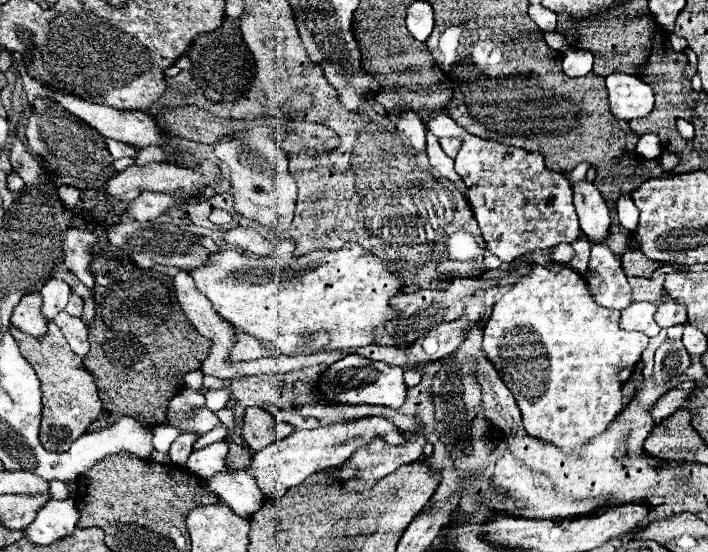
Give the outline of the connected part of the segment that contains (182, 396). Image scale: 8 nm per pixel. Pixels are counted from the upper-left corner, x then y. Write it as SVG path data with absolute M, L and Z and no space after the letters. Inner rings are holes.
M184 388L174 400L170 400L170 410L166 416L166 424L182 428L182 432L200 432L206 434L218 424L218 416L206 408L204 394L198 390Z

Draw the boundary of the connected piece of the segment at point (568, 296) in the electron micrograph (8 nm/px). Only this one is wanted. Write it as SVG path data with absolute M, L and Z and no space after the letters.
M554 264L552 268L530 268L530 274L508 288L496 302L492 316L484 328L484 354L492 360L502 380L512 388L522 412L528 436L556 444L564 452L574 452L580 444L598 436L622 412L622 386L634 372L638 358L648 346L648 336L626 332L618 326L620 312L612 312L594 304L588 296L584 278L568 266Z

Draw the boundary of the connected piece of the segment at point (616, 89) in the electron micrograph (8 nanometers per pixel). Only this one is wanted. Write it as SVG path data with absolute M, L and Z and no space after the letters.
M614 72L606 76L606 88L610 94L612 114L620 120L643 118L655 104L652 88L639 77Z

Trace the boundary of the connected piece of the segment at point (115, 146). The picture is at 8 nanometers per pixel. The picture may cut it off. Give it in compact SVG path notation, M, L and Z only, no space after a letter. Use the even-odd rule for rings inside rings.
M106 140L106 146L110 150L110 154L114 158L124 158L124 156L134 156L136 154L136 148L132 144L124 144L124 142L116 142L116 140Z

